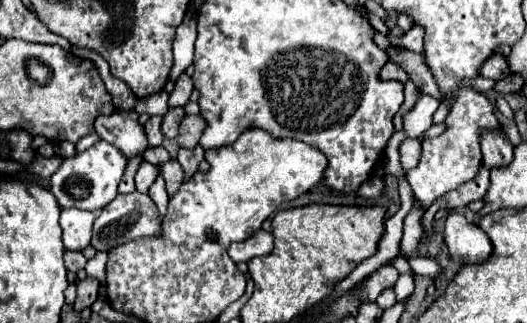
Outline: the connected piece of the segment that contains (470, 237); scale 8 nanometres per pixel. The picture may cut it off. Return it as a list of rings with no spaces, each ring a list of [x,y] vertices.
[[[454,210],[446,218],[444,240],[450,250],[450,256],[460,264],[478,264],[480,260],[486,260],[492,252],[488,236],[474,222],[468,222],[464,214]]]

